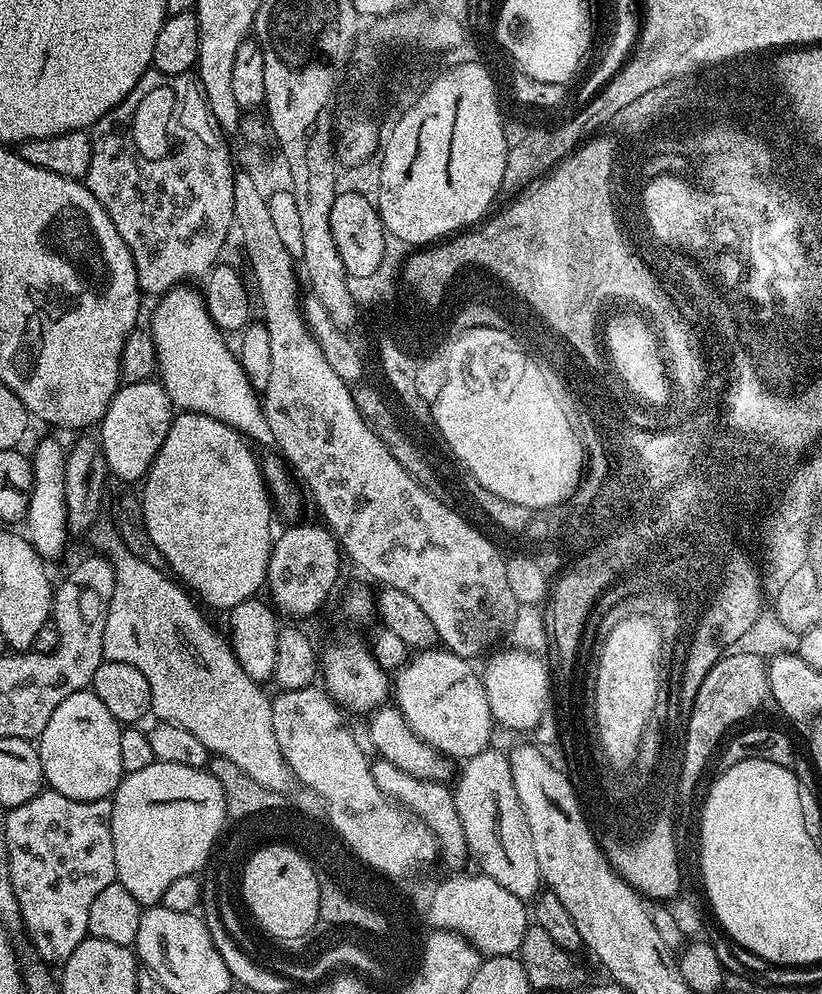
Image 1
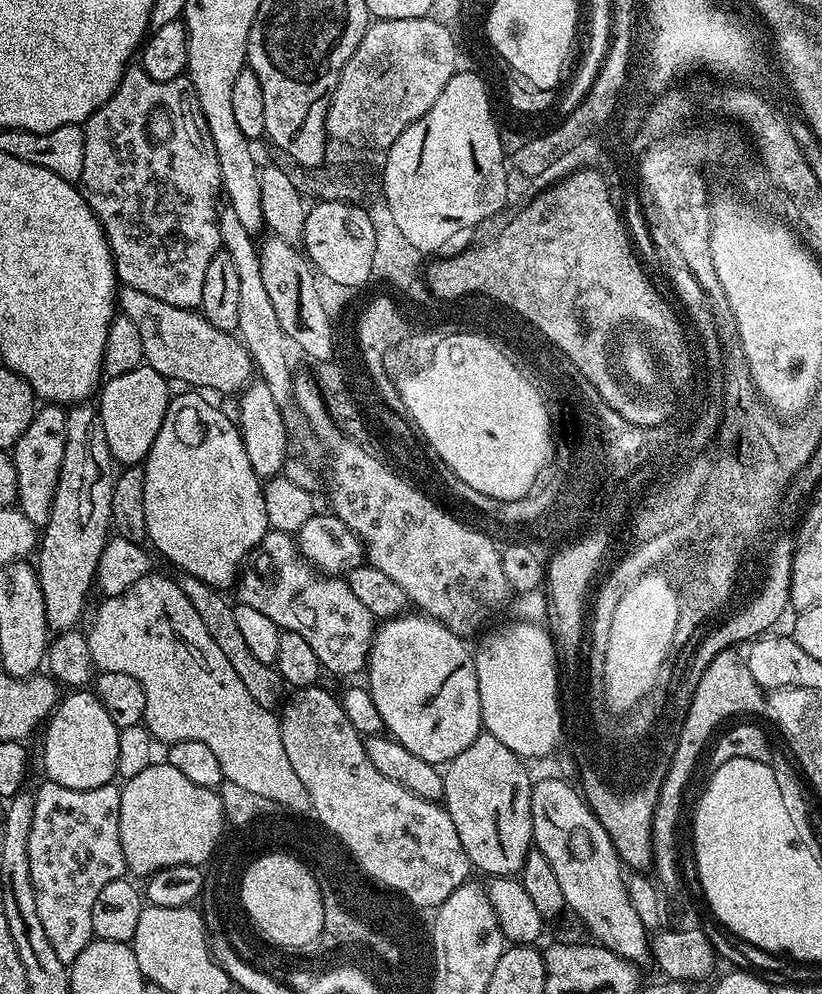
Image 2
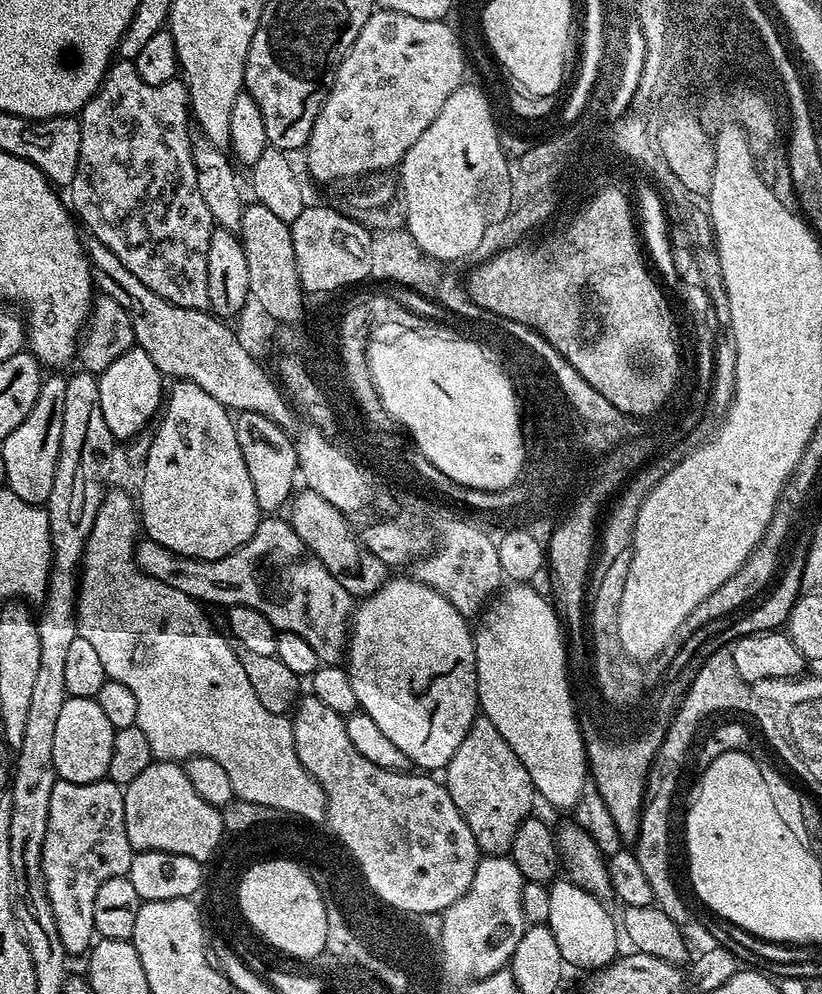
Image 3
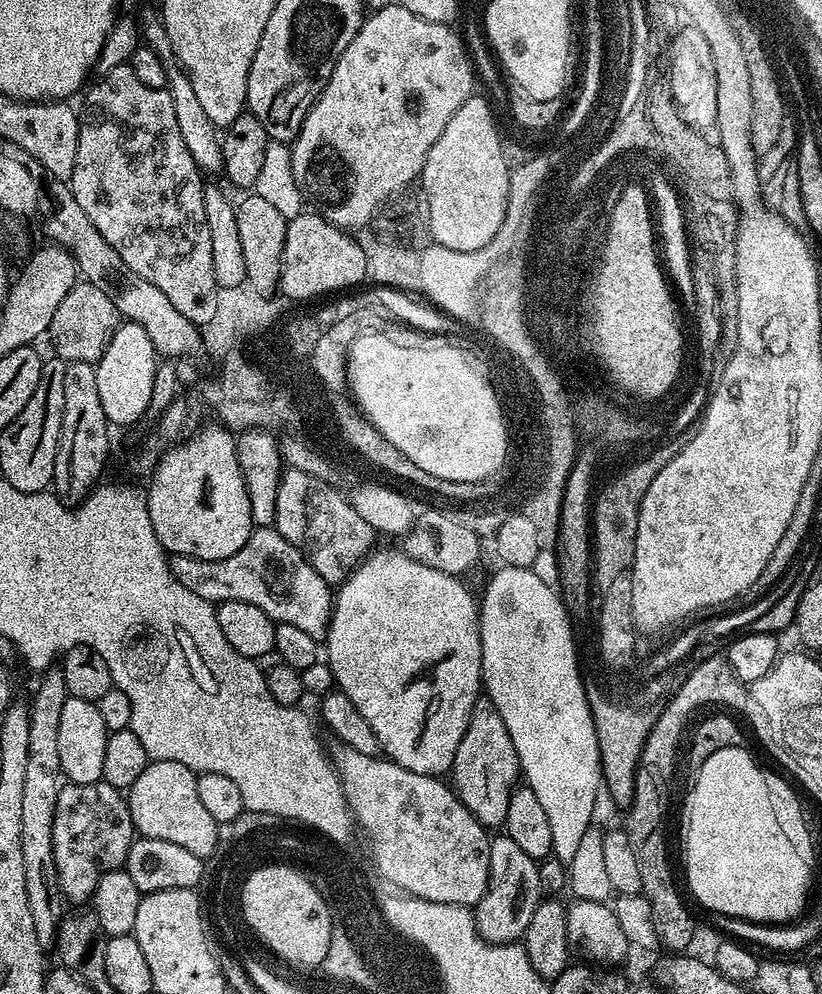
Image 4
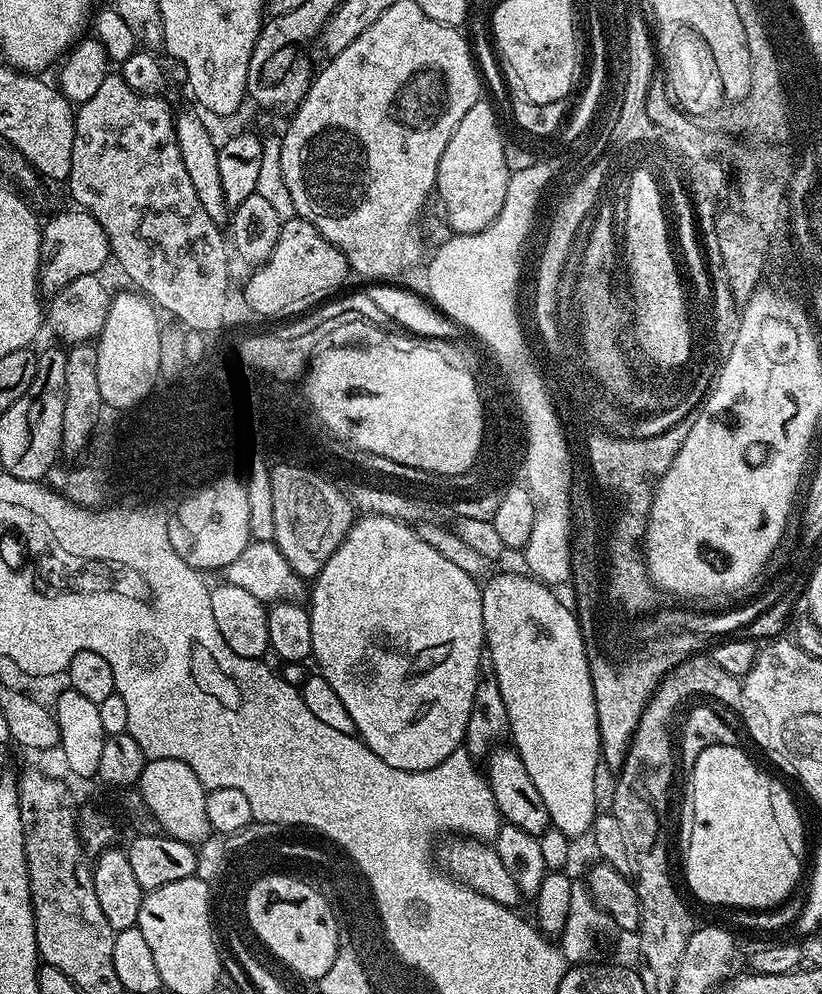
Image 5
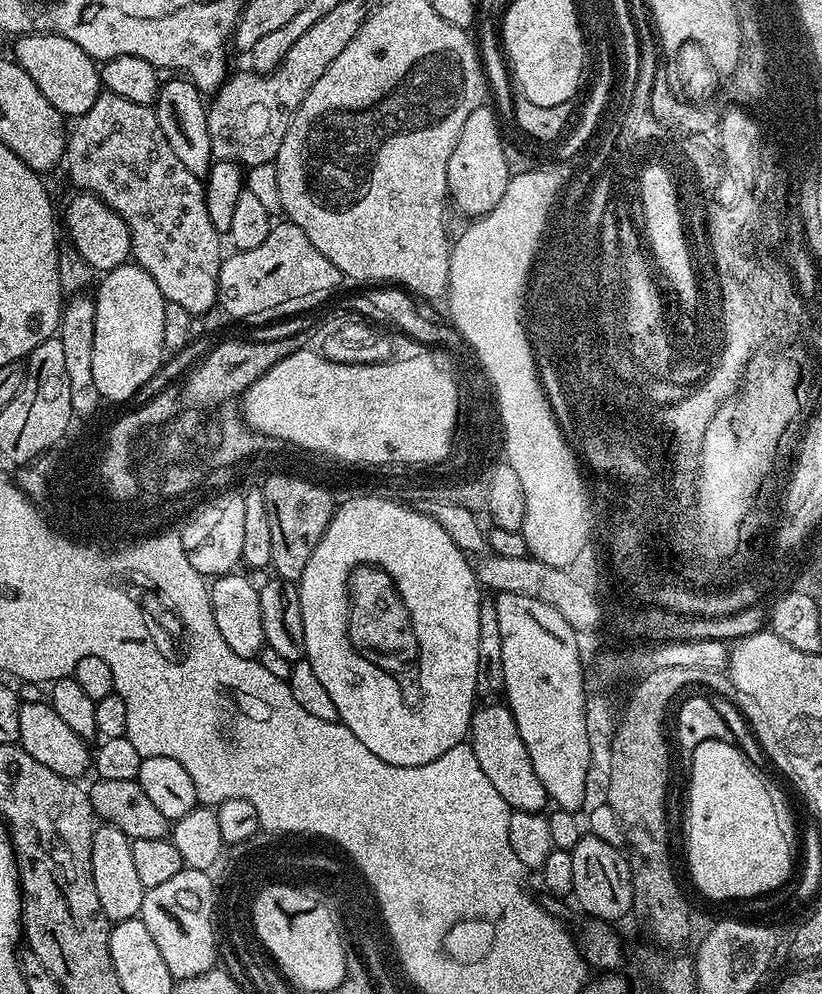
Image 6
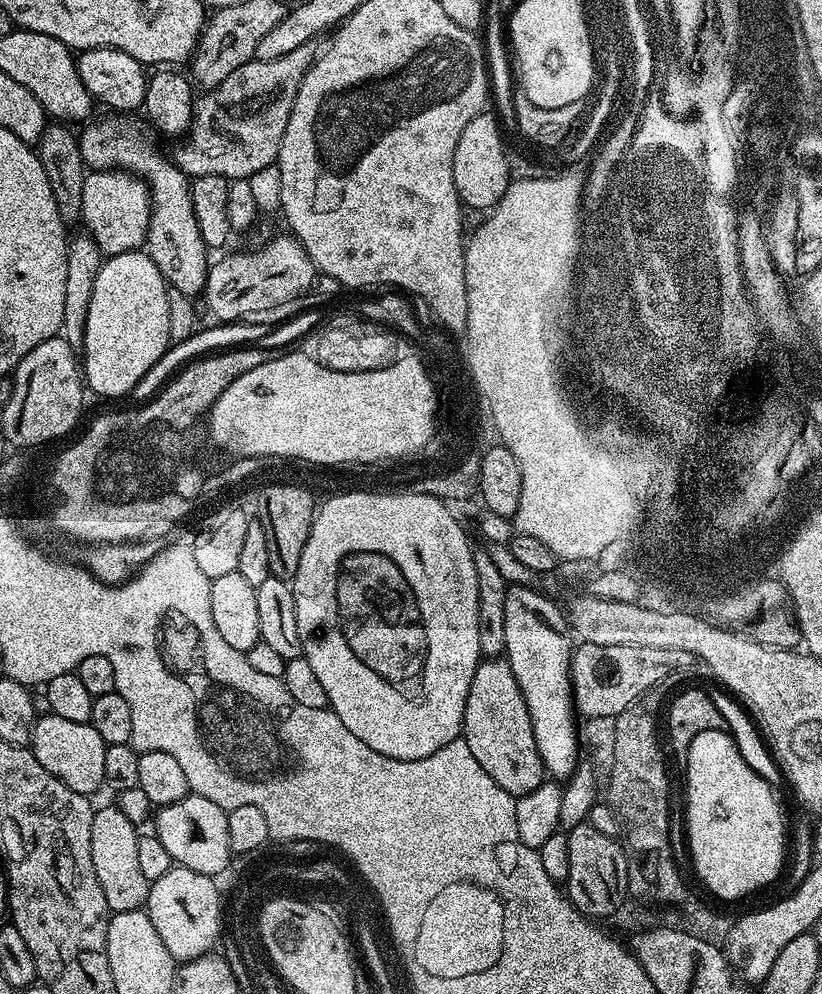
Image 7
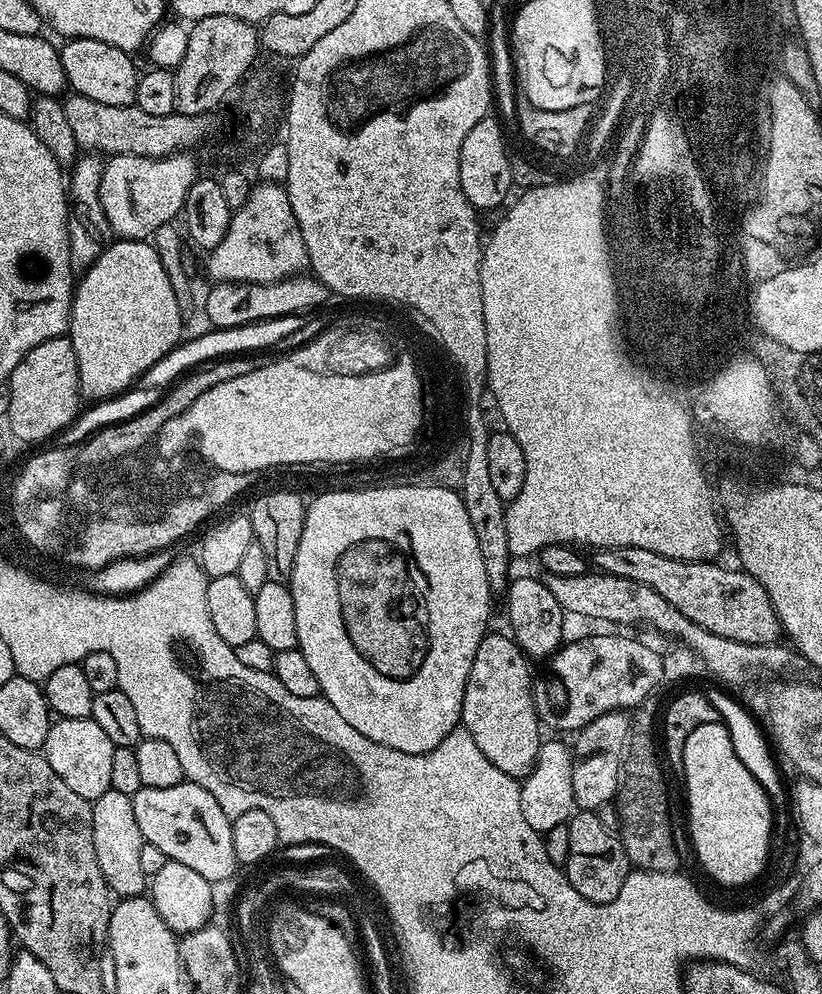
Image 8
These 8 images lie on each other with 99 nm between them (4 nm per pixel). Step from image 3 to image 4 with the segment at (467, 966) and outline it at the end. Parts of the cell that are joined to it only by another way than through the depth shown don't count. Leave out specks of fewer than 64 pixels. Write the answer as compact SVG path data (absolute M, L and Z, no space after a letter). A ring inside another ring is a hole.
M496 834L491 837L490 862L489 862L489 882L488 890L474 907L476 917L476 931L480 933L483 940L489 944L511 944L519 941L526 929L530 926L530 918L534 918L534 910L542 899L540 891L540 869L541 865L526 850L521 850L518 842L506 834Z

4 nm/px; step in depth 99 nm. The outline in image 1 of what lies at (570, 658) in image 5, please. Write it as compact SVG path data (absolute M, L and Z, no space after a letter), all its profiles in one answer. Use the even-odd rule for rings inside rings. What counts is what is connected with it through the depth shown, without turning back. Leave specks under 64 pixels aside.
M509 647L508 652L487 657L488 665L482 668L482 679L486 698L490 702L493 721L504 728L513 728L516 732L535 729L545 715L544 703L550 700L549 669L545 661L534 652Z

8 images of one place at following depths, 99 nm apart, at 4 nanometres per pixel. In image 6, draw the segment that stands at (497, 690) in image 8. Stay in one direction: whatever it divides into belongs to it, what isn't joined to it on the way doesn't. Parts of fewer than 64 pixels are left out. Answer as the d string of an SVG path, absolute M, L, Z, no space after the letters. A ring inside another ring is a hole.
M504 702L483 704L473 711L470 729L470 743L474 758L478 758L478 766L482 766L482 771L485 772L486 778L490 778L494 790L502 794L513 812L543 813L550 804L546 786L542 786L542 778L534 774L534 762L530 762L526 742L522 742L522 734L518 734L512 711Z

